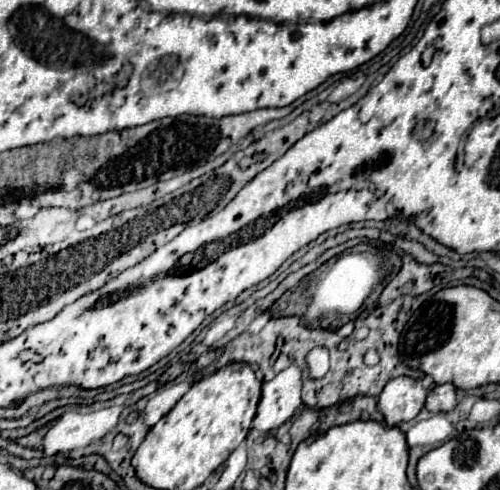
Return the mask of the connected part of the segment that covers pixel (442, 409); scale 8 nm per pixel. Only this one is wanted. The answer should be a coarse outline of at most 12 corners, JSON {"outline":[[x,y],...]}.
{"outline":[[453,383],[433,385],[425,401],[431,413],[457,405]]}

